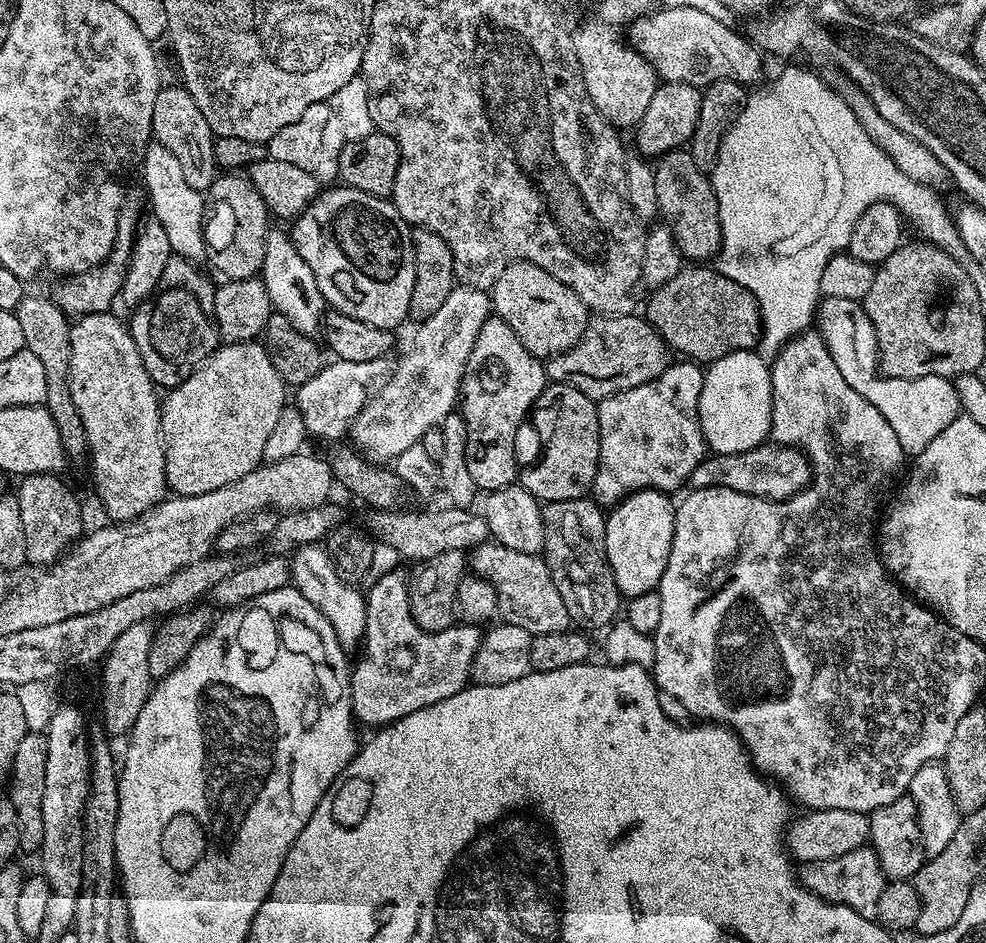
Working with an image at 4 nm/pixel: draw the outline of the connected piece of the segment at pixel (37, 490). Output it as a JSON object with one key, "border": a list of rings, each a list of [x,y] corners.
{"border":[[[51,472],[25,476],[14,488],[18,514],[22,514],[22,538],[26,542],[26,560],[32,566],[55,564],[81,536],[85,535],[84,516],[76,496]]]}

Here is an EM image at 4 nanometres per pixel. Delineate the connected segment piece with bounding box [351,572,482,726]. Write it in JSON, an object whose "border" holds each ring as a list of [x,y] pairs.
{"border":[[[382,573],[372,589],[367,589],[364,601],[366,630],[362,651],[360,661],[355,661],[351,669],[352,715],[361,725],[390,725],[469,687],[474,654],[478,654],[482,635],[477,625],[457,622],[441,632],[424,632],[410,614],[405,573]]]}

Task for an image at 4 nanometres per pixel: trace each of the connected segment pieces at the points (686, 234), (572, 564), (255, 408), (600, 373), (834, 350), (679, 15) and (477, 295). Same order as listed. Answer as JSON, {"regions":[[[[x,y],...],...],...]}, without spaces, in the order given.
{"regions":[[[[691,151],[666,152],[654,164],[654,191],[658,193],[659,215],[674,234],[681,257],[688,262],[708,262],[720,251],[718,202],[709,173],[698,167]]],[[[571,500],[544,504],[544,551],[542,558],[548,564],[566,602],[566,610],[573,621],[585,629],[609,627],[621,615],[622,597],[614,582],[612,568],[606,554],[606,512],[595,500]]],[[[247,340],[241,344],[224,344],[217,348],[200,367],[194,370],[194,374],[190,374],[190,378],[186,378],[186,382],[171,389],[163,397],[160,405],[160,435],[164,438],[164,473],[168,479],[167,487],[177,496],[210,494],[210,490],[218,490],[218,486],[230,486],[230,482],[238,482],[238,478],[259,468],[264,459],[266,442],[278,422],[278,414],[282,414],[282,410],[286,406],[284,391],[286,391],[285,382],[278,374],[278,370],[274,370],[274,362],[270,362],[270,354],[264,349],[263,343]]],[[[629,314],[627,316],[596,316],[593,317],[583,332],[582,338],[566,352],[551,357],[546,364],[547,377],[553,383],[568,384],[581,390],[597,402],[606,397],[618,394],[622,390],[630,390],[634,386],[642,386],[651,380],[657,380],[670,363],[668,343],[654,330],[643,315]]],[[[823,297],[816,309],[814,324],[820,327],[818,335],[826,346],[828,359],[834,362],[838,374],[842,374],[844,384],[858,393],[860,399],[868,400],[870,406],[890,422],[890,430],[898,434],[900,450],[905,457],[922,454],[950,422],[961,416],[956,385],[949,377],[923,376],[907,380],[878,374],[876,331],[861,301]]],[[[691,6],[661,7],[646,16],[637,16],[631,21],[627,29],[629,32],[626,32],[626,40],[639,56],[646,58],[646,62],[650,62],[650,66],[661,81],[693,84],[699,89],[719,80],[733,80],[739,84],[751,86],[759,82],[760,75],[764,72],[764,64],[760,61],[762,52],[747,35],[739,36],[731,28],[732,26],[731,23],[718,18],[710,18],[710,14],[704,13],[703,10],[693,10]]],[[[457,286],[453,288],[450,298],[436,311],[429,320],[423,321],[412,340],[412,349],[391,369],[390,375],[379,385],[378,391],[352,423],[350,440],[358,446],[365,460],[371,462],[392,462],[404,450],[421,443],[426,430],[437,427],[457,407],[460,394],[460,383],[466,370],[466,362],[470,358],[470,350],[474,350],[474,338],[478,338],[478,330],[490,315],[490,296],[477,288]]]]}

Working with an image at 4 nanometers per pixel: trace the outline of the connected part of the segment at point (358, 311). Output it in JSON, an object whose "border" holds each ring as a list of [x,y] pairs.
{"border":[[[347,186],[327,187],[301,216],[296,217],[290,235],[298,254],[306,258],[306,266],[314,270],[318,290],[324,295],[324,303],[329,309],[358,318],[358,322],[389,330],[396,330],[400,323],[408,320],[410,294],[414,290],[412,228],[402,214],[398,214],[391,199]]]}

